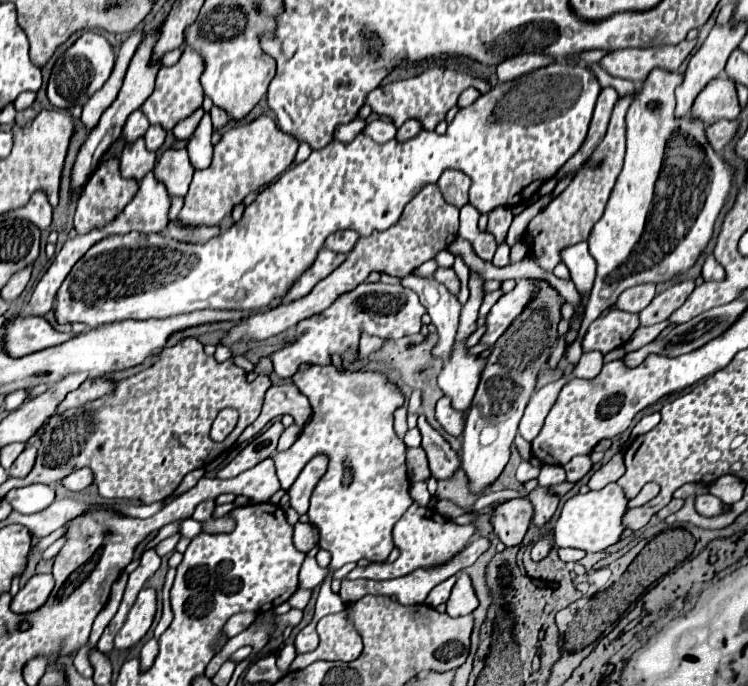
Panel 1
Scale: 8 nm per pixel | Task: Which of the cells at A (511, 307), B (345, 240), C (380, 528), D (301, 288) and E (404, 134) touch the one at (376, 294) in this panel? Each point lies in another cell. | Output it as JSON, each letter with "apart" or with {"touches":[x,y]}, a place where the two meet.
{"A":"apart","B":"apart","C":{"touches":[321,365]},"D":"apart","E":"apart"}

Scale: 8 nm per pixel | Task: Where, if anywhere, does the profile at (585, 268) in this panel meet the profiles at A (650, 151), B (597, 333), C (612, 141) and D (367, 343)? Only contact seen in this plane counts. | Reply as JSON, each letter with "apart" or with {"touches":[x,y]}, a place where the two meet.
{"A":{"touches":[596,268]},"B":"apart","C":{"touches":[568,247]},"D":"apart"}

